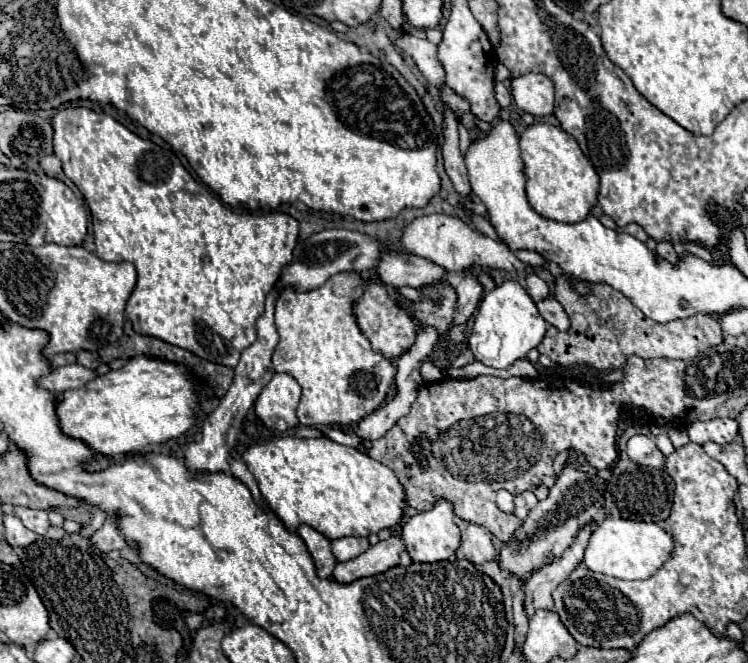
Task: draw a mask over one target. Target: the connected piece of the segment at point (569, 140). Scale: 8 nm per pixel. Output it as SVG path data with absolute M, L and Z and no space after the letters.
M532 124L520 136L520 150L524 160L524 172L528 176L526 196L530 206L546 218L558 222L580 222L584 220L598 196L598 174L582 154L576 140L558 126Z

